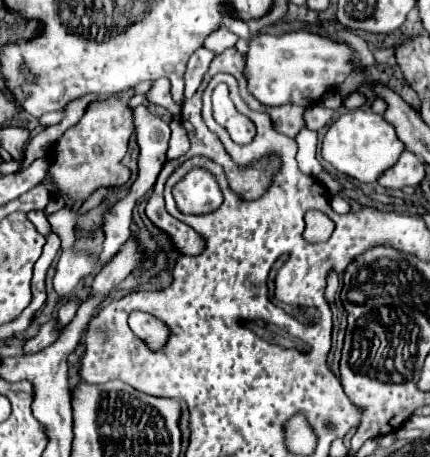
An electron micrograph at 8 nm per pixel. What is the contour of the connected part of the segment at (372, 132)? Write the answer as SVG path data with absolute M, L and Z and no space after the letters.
M351 110L333 120L323 136L321 156L341 174L357 178L359 182L375 182L387 168L391 168L401 152L405 150L403 142L397 138L393 126L379 114L371 110Z

